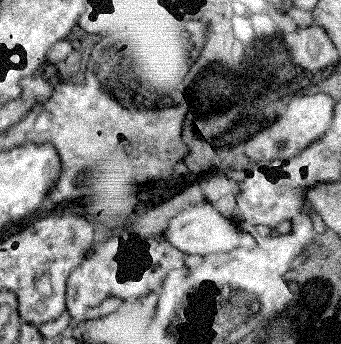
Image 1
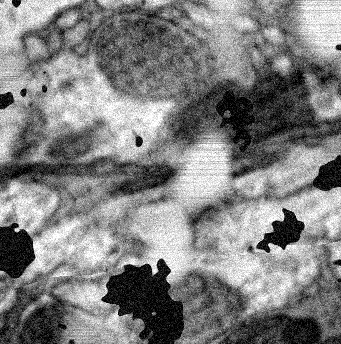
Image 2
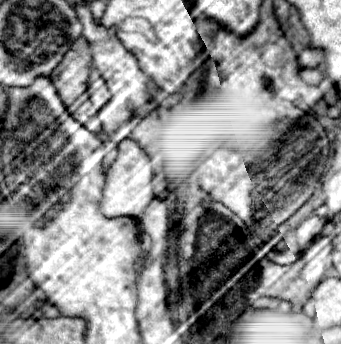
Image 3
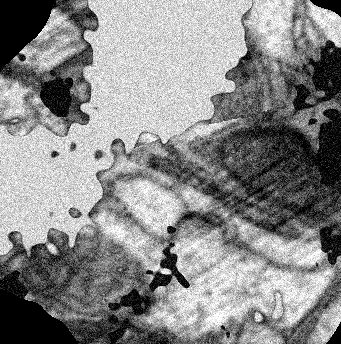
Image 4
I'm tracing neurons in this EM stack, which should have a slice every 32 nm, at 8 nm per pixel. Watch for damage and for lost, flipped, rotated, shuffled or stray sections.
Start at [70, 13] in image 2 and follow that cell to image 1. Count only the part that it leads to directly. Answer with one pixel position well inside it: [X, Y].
[57, 52]

